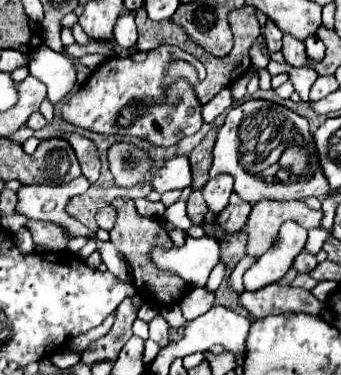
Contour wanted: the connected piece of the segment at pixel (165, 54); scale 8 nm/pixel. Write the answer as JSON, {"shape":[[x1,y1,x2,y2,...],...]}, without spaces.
{"shape":[[162,45,148,51,142,63,134,63,132,59,112,57,106,59,88,81,70,97,62,107,62,119,94,131,102,135,130,135,152,143,154,147,172,147,180,139,194,135,202,127,202,105,198,103,192,87,186,81,176,81,166,93,162,93,162,79,166,75,166,67,172,59,184,59,196,67,200,81,206,77,204,65,182,51,180,47]]}

